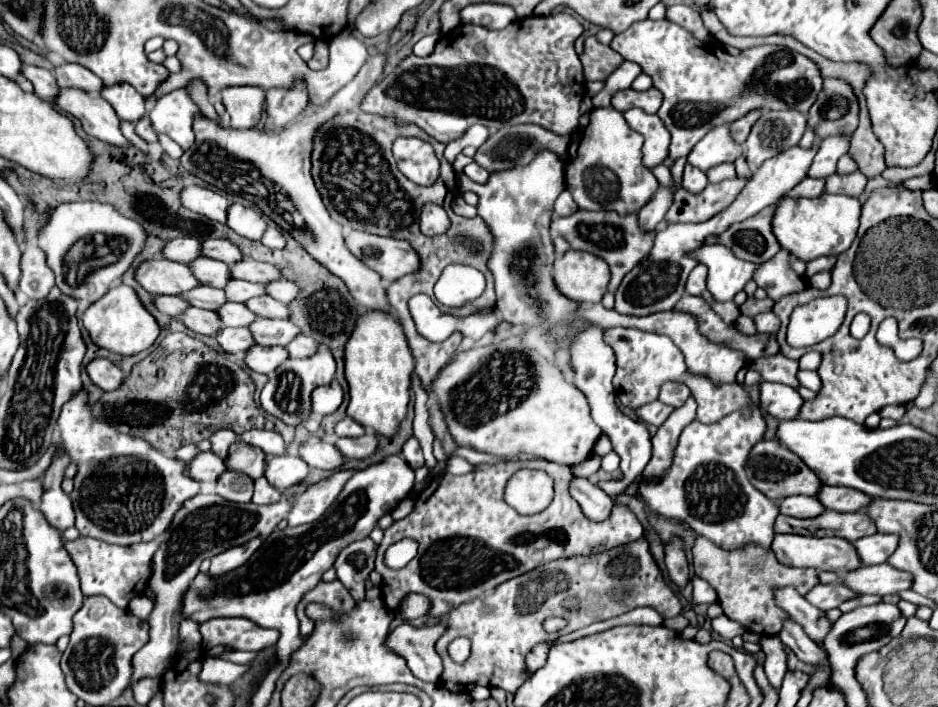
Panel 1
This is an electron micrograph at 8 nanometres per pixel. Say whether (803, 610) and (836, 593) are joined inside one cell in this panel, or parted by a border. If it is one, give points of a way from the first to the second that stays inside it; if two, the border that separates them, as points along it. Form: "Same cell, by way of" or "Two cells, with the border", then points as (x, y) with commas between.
Two cells, with the border (804, 597), (806, 598), (806, 600), (808, 600), (808, 602), (810, 602), (810, 604), (817, 606), (817, 609), (824, 610), (824, 612), (826, 613)

